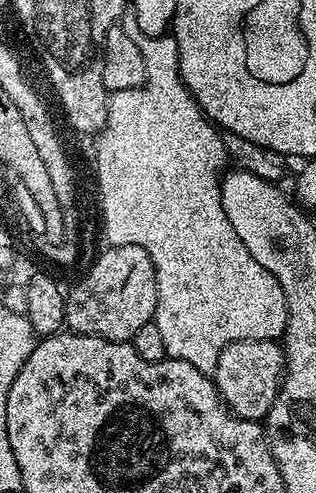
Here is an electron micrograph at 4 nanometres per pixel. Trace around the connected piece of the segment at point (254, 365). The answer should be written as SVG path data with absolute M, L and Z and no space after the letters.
M243 339L236 341L227 347L223 347L211 376L217 394L229 412L234 413L239 419L261 421L269 414L271 403L275 403L277 392L281 390L281 378L285 376L285 350L276 340Z

